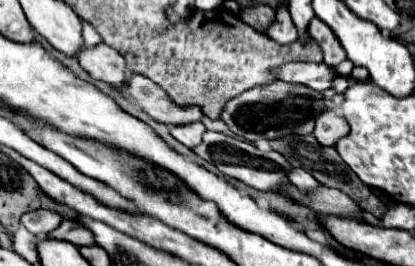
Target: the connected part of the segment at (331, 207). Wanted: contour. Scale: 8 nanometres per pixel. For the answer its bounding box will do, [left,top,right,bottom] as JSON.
[281,183,365,223]

